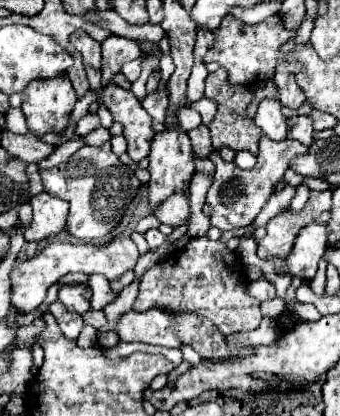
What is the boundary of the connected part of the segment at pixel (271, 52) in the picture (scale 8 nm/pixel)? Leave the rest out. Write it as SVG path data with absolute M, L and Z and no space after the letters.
M224 16L220 28L216 30L216 44L206 52L204 62L216 62L228 70L232 84L252 84L256 80L268 80L274 76L274 66L278 58L278 48L294 36L286 30L280 16L270 16L258 24L244 24L232 16Z

